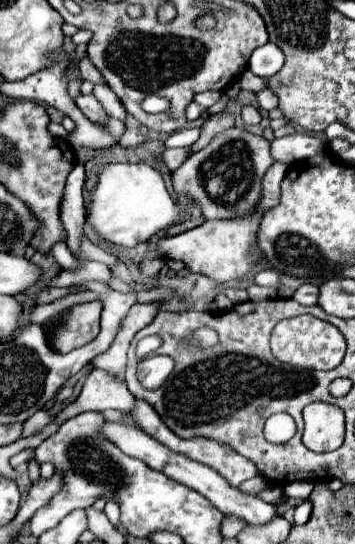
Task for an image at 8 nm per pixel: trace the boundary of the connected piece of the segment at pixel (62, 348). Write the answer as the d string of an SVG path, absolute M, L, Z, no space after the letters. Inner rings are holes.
M87 302L87 304L77 304L69 308L65 312L67 322L59 324L49 338L51 346L57 352L67 354L79 346L89 344L99 334L101 310L103 310L101 302Z

